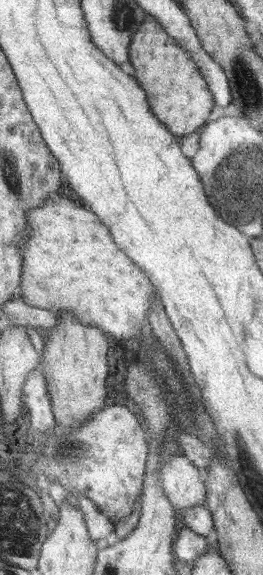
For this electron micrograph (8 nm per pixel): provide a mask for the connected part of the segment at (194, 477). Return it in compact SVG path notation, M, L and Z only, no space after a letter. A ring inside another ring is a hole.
M185 454L169 458L161 466L161 486L179 512L207 504L207 484L203 472Z

